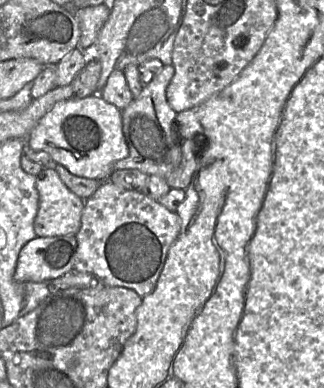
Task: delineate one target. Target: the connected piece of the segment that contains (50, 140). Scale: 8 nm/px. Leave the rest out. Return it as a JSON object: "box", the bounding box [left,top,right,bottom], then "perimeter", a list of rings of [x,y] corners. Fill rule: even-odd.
{"box":[26,94,127,180],"perimeter":[[[99,94],[70,98],[57,102],[30,132],[26,143],[35,151],[43,151],[72,174],[95,180],[109,180],[114,164],[127,158],[127,146],[121,110]]]}

